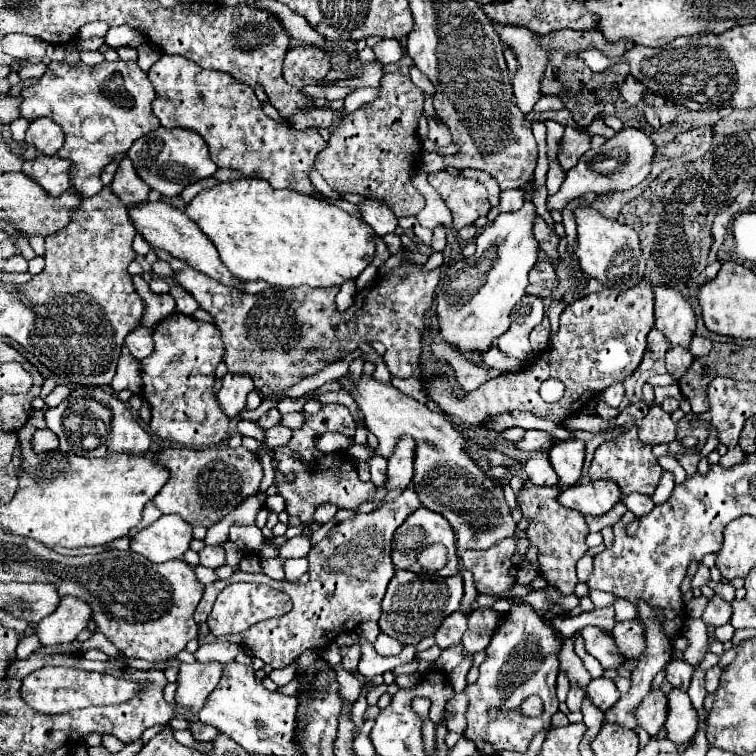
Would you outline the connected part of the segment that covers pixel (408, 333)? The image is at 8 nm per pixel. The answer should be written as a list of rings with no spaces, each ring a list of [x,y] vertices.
[[[406,250],[392,254],[378,268],[376,280],[370,286],[358,290],[354,296],[354,304],[344,312],[340,312],[334,304],[334,296],[338,294],[340,288],[286,288],[286,290],[270,288],[258,294],[246,294],[246,292],[236,292],[234,288],[228,288],[192,268],[176,272],[176,280],[182,284],[186,292],[194,296],[194,300],[200,304],[202,310],[214,316],[216,326],[222,332],[222,342],[226,350],[224,362],[228,370],[250,376],[260,396],[274,400],[278,394],[290,390],[306,376],[312,376],[320,372],[324,366],[328,366],[330,362],[342,360],[348,354],[356,352],[362,342],[382,342],[386,346],[386,366],[390,374],[398,378],[410,378],[414,370],[420,366],[418,358],[422,352],[424,318],[434,302],[434,292],[440,282],[442,270],[444,266],[438,266],[434,270],[424,270],[424,264],[408,262]]]

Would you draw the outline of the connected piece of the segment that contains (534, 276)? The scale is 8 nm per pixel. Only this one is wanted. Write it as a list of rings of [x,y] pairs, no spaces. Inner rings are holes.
[[[538,260],[536,266],[530,270],[530,284],[526,288],[526,294],[534,294],[538,298],[546,298],[552,294],[552,290],[558,286],[556,268],[550,260]]]

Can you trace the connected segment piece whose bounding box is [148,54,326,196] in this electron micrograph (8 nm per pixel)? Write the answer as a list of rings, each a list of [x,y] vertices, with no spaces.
[[[162,54],[148,70],[148,78],[156,90],[152,112],[166,128],[188,128],[204,136],[212,160],[218,168],[238,170],[244,176],[268,180],[274,188],[290,188],[314,196],[310,170],[326,142],[316,128],[296,130],[290,124],[268,118],[256,98],[252,86],[242,84],[234,76],[216,70],[204,70],[184,56]]]

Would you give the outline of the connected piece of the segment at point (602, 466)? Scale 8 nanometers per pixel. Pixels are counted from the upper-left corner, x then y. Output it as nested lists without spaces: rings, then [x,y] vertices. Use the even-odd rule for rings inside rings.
[[[632,426],[624,432],[620,432],[616,438],[600,444],[596,448],[594,460],[590,464],[590,478],[592,480],[600,480],[600,478],[610,478],[620,486],[620,492],[632,494],[632,492],[642,492],[642,494],[652,494],[654,488],[658,486],[658,480],[662,476],[662,468],[656,462],[652,448],[648,448],[648,444],[640,444],[638,438],[638,428]]]

